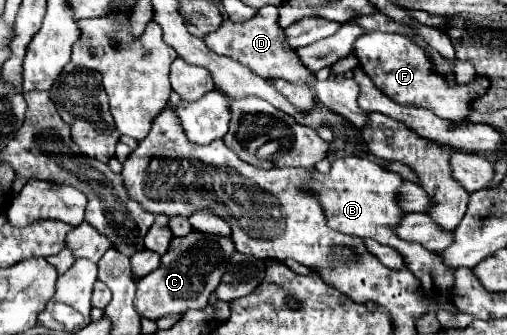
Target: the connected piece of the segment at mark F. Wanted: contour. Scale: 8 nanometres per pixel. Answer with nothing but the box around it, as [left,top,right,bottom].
[354,31,490,125]

